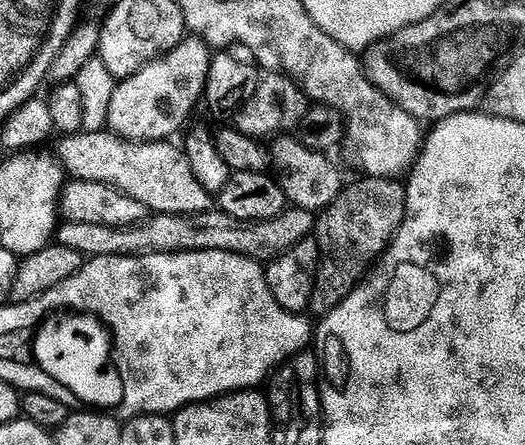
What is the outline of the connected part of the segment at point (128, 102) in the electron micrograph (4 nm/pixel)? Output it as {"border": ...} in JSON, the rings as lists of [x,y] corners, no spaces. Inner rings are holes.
{"border":[[[186,39],[135,75],[124,78],[111,95],[108,132],[126,143],[168,142],[177,132],[180,134],[186,128],[185,120],[192,115],[197,99],[205,92],[210,58],[211,49],[204,41]]]}

